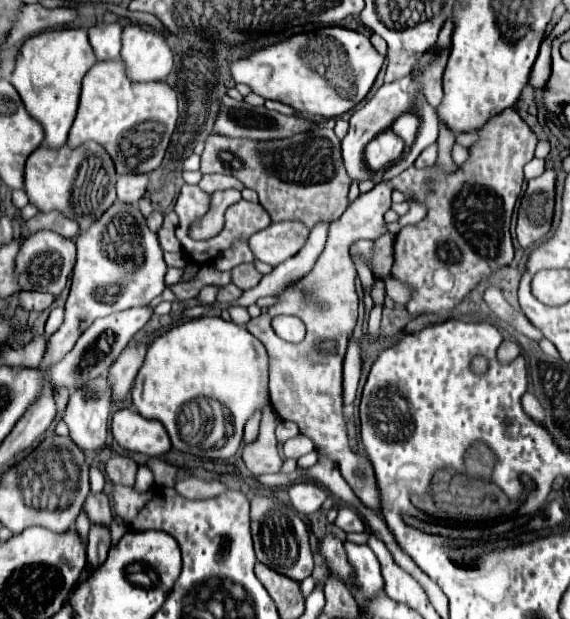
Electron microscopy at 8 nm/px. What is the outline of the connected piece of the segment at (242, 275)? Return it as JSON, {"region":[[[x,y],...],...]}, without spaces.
{"region":[[[240,264],[232,268],[232,282],[242,290],[254,288],[260,280],[262,280],[262,274],[256,270],[254,264]]]}

